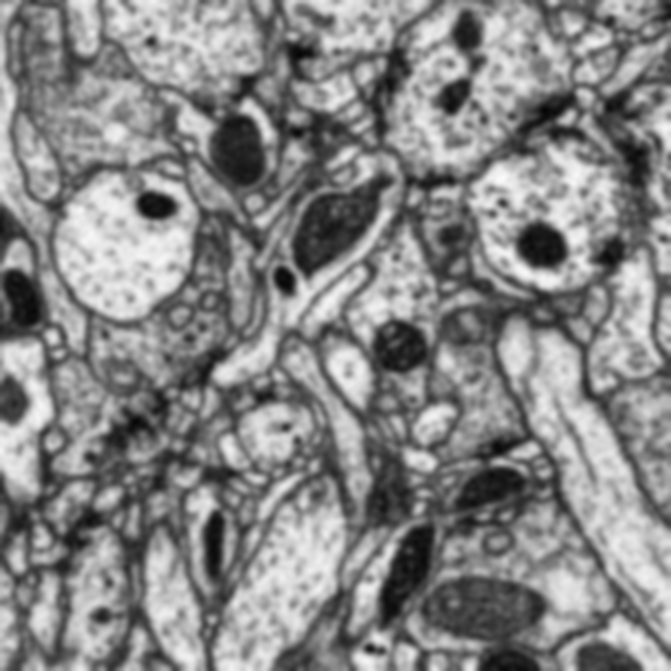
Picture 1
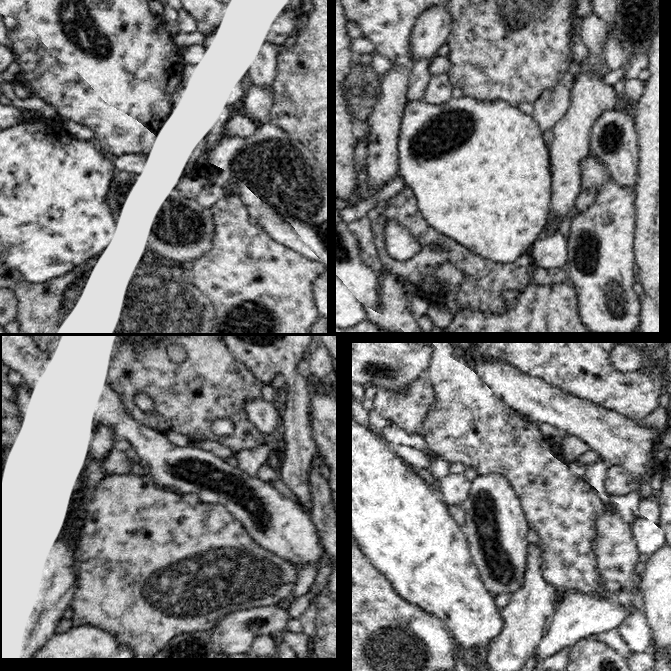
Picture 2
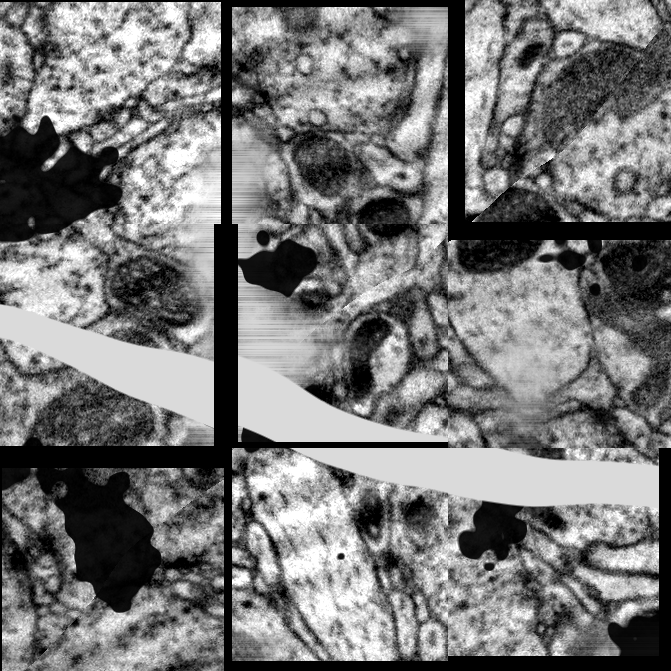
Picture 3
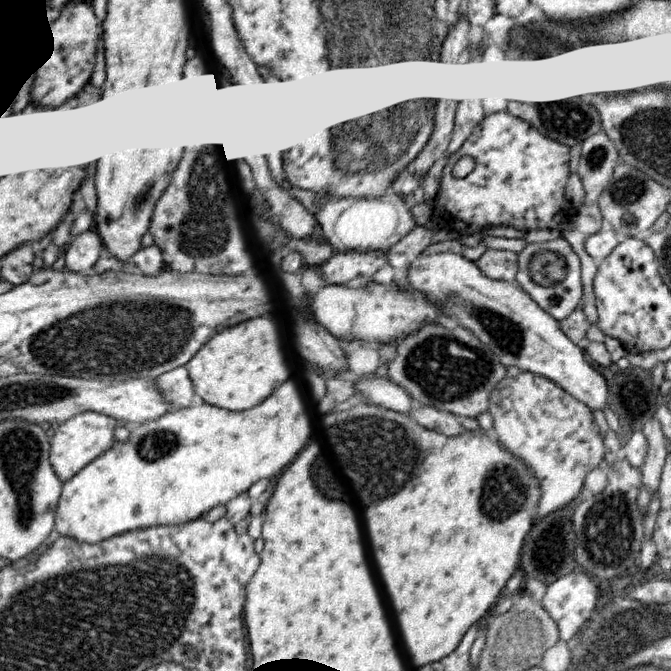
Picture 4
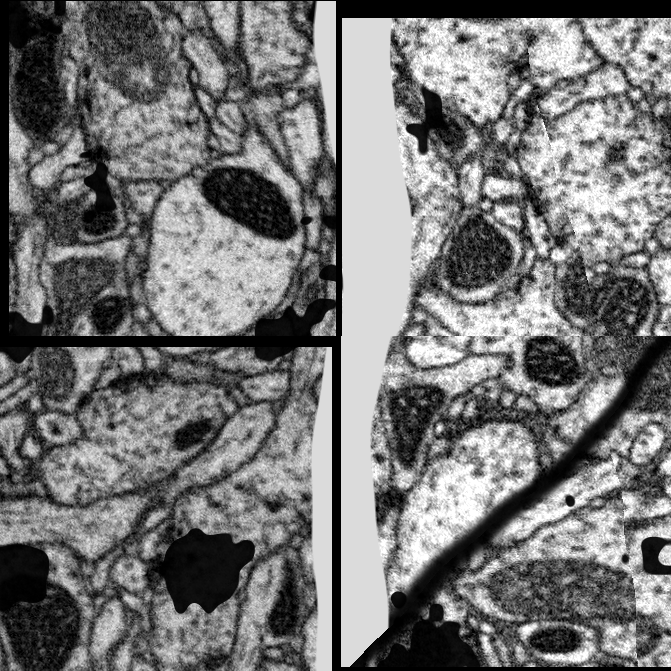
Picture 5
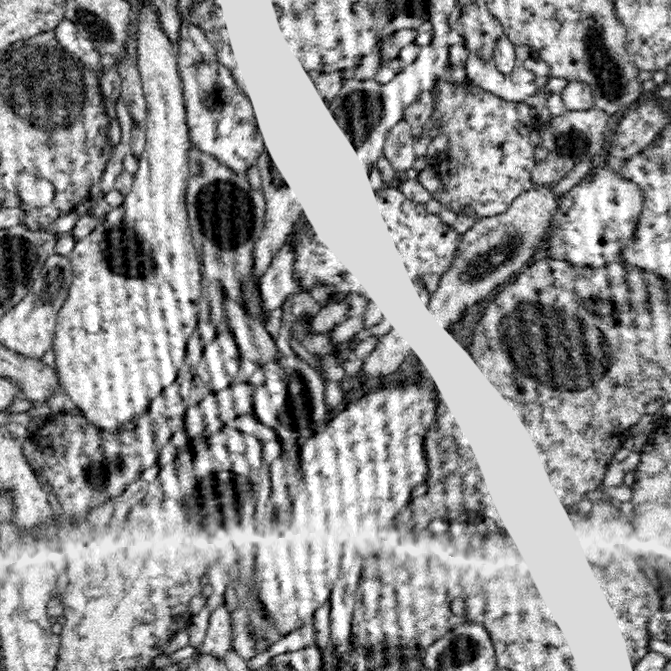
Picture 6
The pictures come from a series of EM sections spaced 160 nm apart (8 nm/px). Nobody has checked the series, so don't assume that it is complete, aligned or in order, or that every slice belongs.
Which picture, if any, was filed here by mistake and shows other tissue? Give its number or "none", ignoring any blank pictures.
4

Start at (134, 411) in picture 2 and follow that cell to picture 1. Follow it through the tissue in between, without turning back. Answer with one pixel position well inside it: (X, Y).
(464, 369)

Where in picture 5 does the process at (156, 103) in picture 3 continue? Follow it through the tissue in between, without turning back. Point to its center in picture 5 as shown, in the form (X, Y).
(608, 80)

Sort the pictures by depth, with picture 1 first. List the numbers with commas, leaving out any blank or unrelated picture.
1, 2, 5, 3, 6

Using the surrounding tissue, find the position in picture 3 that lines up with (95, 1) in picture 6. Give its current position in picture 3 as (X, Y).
(538, 21)

